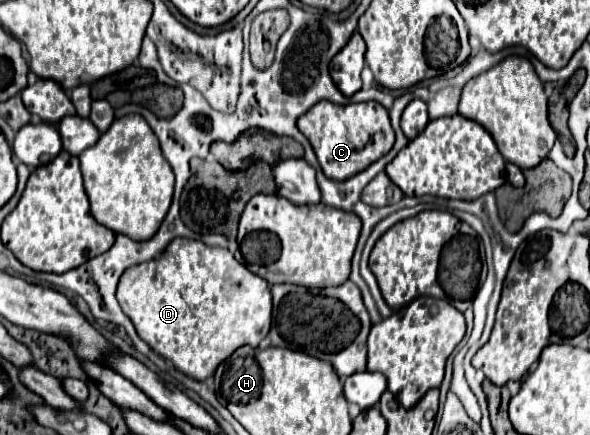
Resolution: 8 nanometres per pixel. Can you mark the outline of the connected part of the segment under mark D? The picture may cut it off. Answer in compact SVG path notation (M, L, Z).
M176 238L160 258L128 268L118 282L118 302L122 312L132 320L138 336L154 352L172 360L180 372L196 380L212 376L218 364L240 346L248 344L256 348L272 324L272 294L268 282L246 270L230 250L206 246L200 240Z

